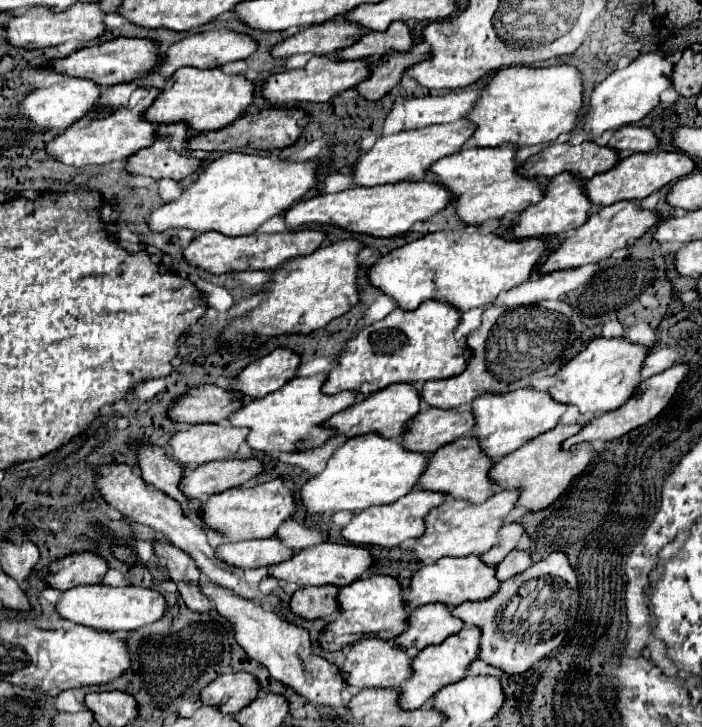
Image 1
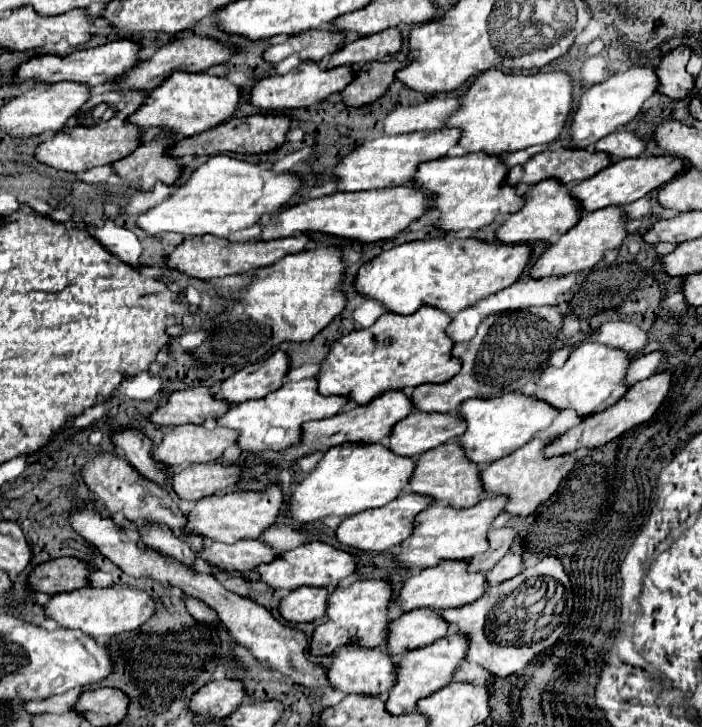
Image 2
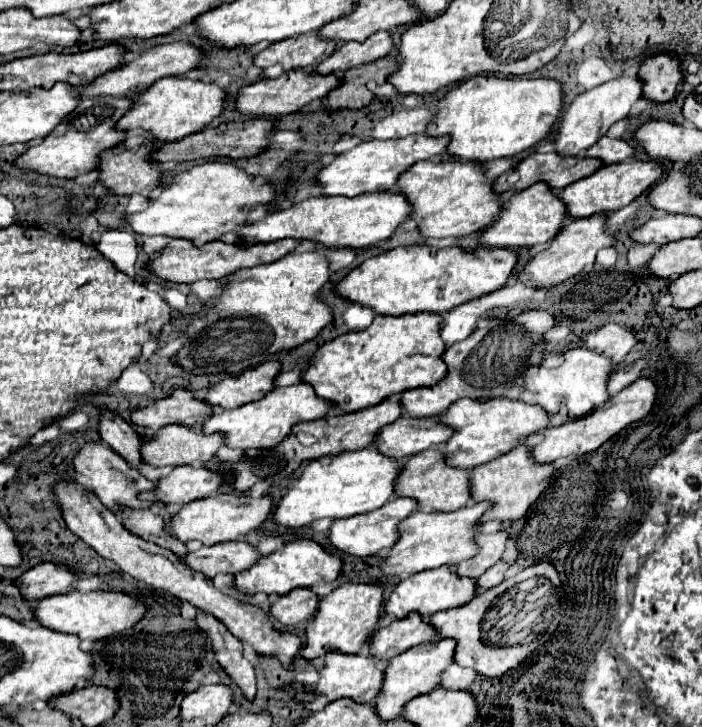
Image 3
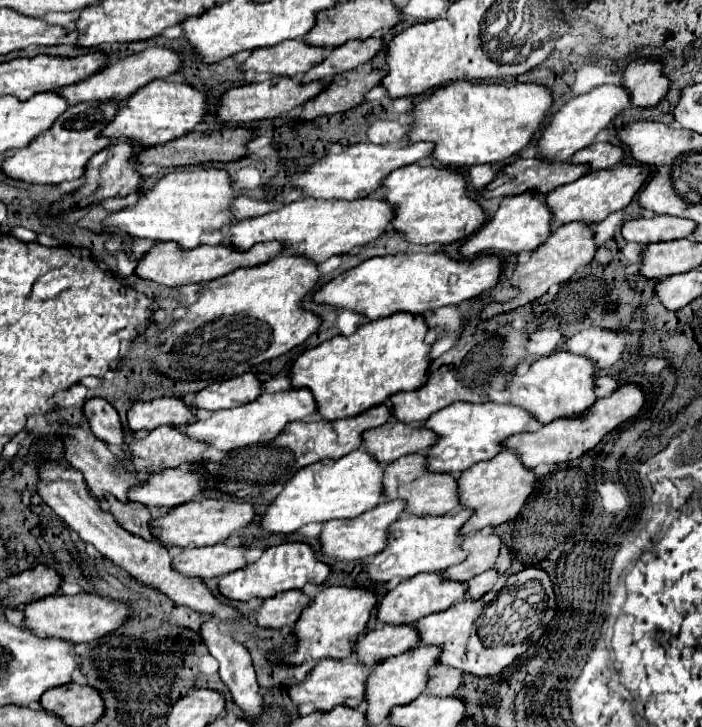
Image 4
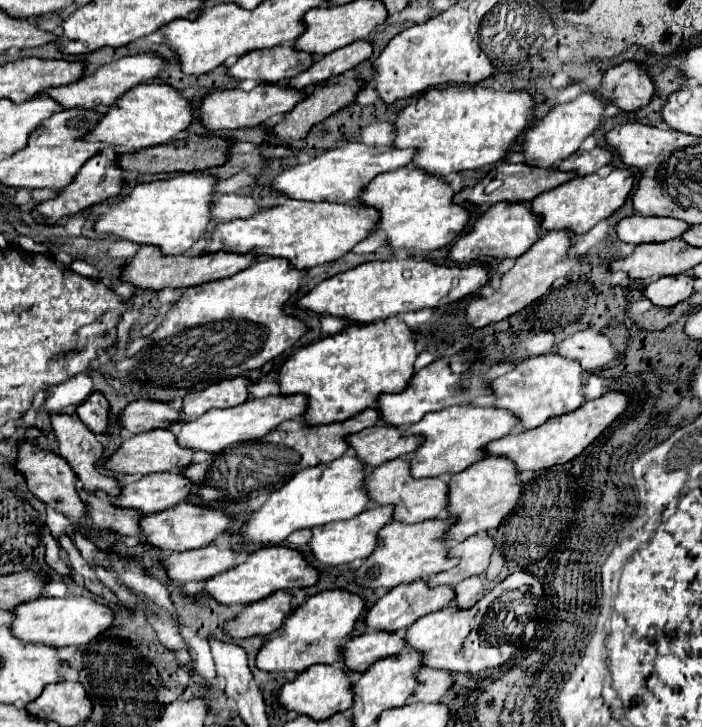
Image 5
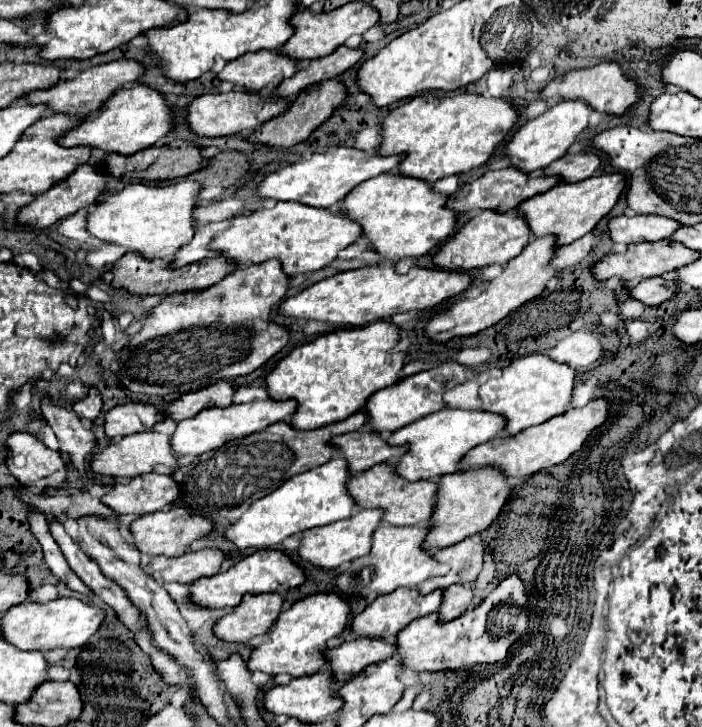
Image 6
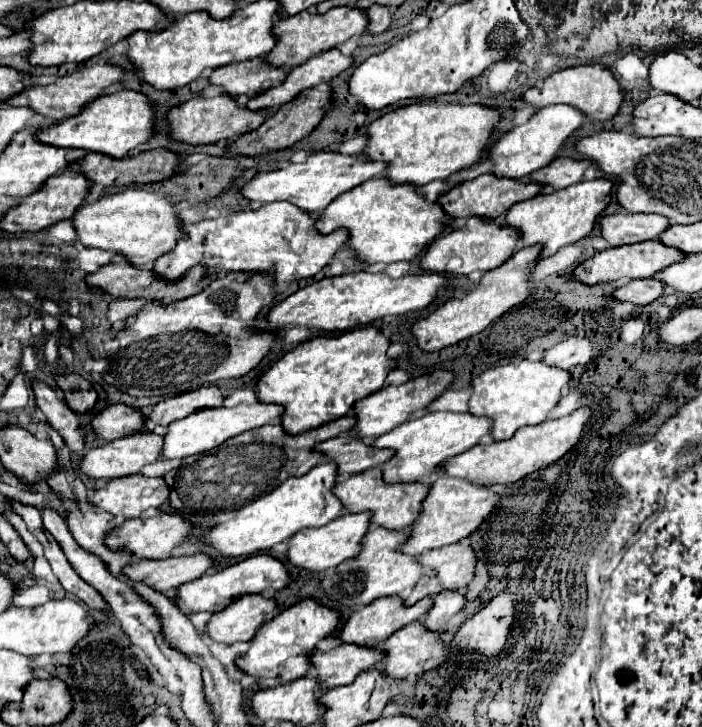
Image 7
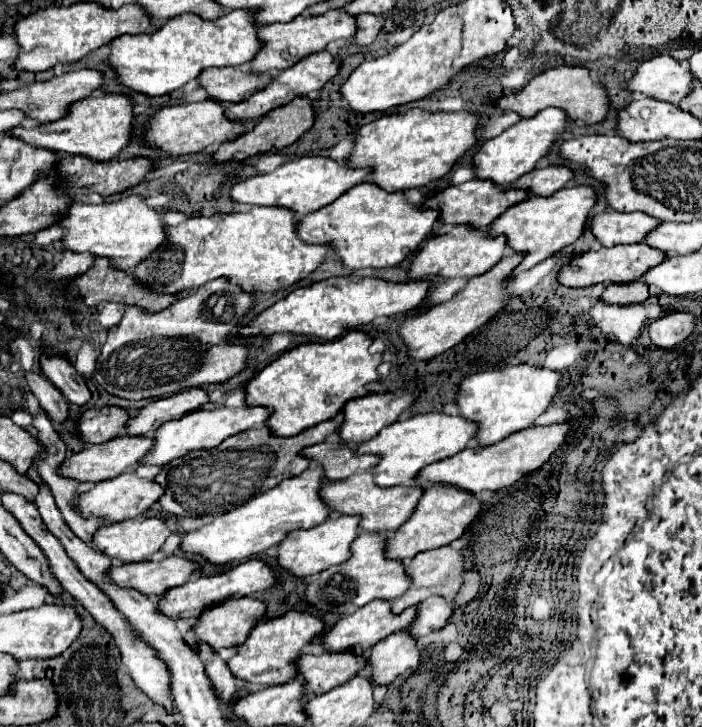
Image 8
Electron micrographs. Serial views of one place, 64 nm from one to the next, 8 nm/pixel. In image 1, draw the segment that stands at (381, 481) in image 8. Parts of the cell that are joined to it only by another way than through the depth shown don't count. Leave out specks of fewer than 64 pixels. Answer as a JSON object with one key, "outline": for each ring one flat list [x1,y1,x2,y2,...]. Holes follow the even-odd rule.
{"outline":[[524,388,508,394,484,394,472,404,472,412,476,416,476,438,490,458,504,458,538,434,552,430,566,412,566,408,568,404,552,400,546,390]]}

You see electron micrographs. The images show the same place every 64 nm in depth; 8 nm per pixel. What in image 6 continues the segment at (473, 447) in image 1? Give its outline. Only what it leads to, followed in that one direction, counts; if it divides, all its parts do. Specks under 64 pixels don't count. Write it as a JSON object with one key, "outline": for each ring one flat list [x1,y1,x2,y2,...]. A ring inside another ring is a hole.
{"outline":[[386,462,352,476,348,490,358,506,382,508,386,512,384,522,392,526,422,526,430,522,430,514,436,508,436,486,438,482,432,482,432,480,410,482,400,476,392,476,392,464]]}

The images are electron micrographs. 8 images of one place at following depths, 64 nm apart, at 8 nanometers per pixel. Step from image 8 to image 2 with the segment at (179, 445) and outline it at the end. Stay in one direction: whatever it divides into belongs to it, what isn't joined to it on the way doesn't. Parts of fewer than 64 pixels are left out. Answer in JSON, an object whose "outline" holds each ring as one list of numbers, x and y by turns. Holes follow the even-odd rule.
{"outline":[[304,378,300,382,286,382,282,388,270,392,260,400,248,400,244,404,232,406,222,418,216,422,220,426,240,430,238,444,246,452,266,452,266,450,284,450,288,444,296,444,300,440,300,424,308,420,320,420,334,416,340,412,350,398,346,396,320,396,316,378]]}

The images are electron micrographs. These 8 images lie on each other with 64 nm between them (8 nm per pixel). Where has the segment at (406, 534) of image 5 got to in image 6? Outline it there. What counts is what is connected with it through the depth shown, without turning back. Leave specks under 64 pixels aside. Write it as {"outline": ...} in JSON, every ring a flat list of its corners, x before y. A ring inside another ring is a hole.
{"outline":[[378,526,372,536,370,554,364,558,356,558,348,568,342,570,340,578,336,580,338,592,346,598,370,596,370,592,390,594,400,586,416,588,426,578,448,572,448,566,440,564,438,560,432,560,432,552,422,546,424,536,428,536,428,526]]}

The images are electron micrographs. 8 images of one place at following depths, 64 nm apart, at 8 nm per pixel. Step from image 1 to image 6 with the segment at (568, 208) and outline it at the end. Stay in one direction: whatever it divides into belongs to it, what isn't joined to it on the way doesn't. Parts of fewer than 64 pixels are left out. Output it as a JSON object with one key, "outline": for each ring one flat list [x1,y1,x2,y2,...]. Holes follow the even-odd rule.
{"outline":[[480,210,454,236,450,236,444,246,440,246,434,258,434,264,444,270,464,270,464,272,482,268,482,266,502,264,516,258,528,246,530,238,532,238,532,230,528,228,528,222,524,220,524,216,520,218,518,210,512,210,512,212]]}

